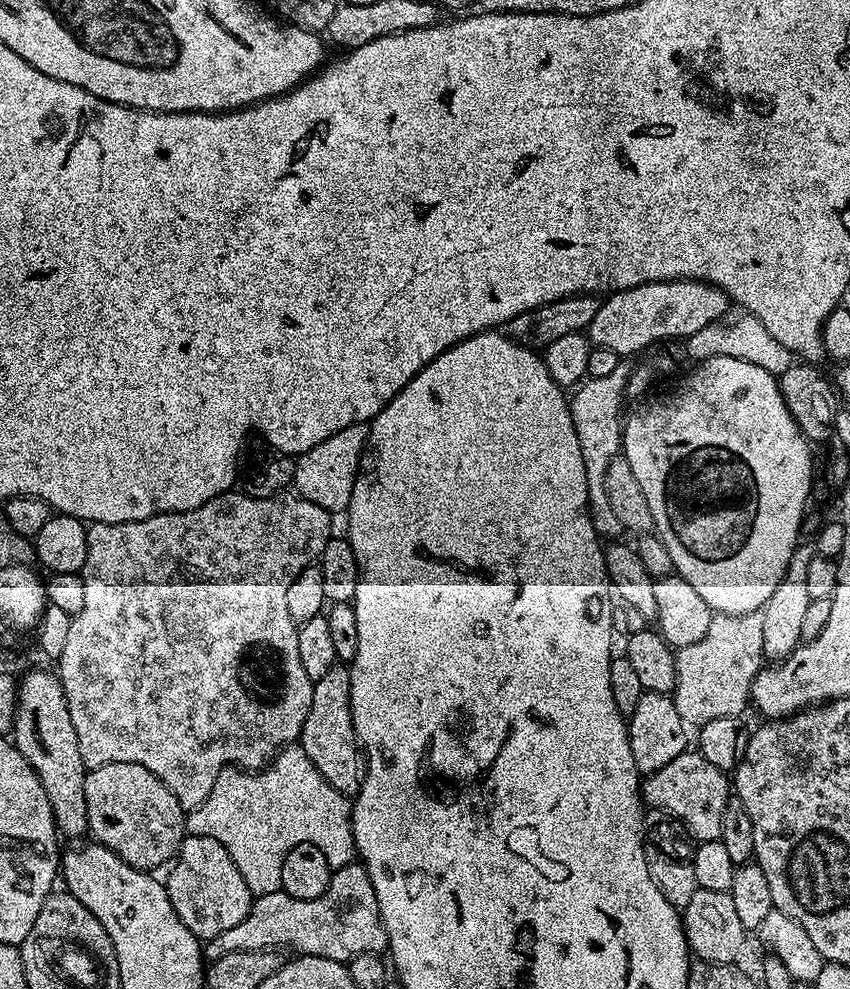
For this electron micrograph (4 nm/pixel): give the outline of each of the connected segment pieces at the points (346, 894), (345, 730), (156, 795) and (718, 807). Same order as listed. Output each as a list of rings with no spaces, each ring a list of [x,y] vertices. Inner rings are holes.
[[[353,862],[333,871],[330,886],[318,898],[303,900],[290,898],[282,890],[253,899],[252,908],[238,926],[222,930],[207,941],[209,961],[231,952],[267,952],[293,948],[302,956],[321,956],[331,960],[350,962],[355,956],[367,952],[380,954],[388,947],[388,935],[378,910],[378,898],[370,882],[370,874],[363,863]]]
[[[336,663],[323,678],[314,682],[314,702],[310,702],[310,714],[306,714],[298,743],[306,750],[310,762],[314,762],[318,774],[322,774],[334,790],[343,796],[355,797],[362,783],[362,752],[352,721],[350,671],[345,665]]]
[[[110,762],[87,773],[86,814],[95,843],[105,844],[118,858],[141,870],[163,869],[180,851],[186,835],[186,810],[178,798],[146,766],[134,762]]]
[[[685,750],[674,758],[674,762],[666,762],[662,770],[649,772],[642,780],[642,800],[648,808],[661,808],[670,814],[677,816],[690,830],[692,837],[698,842],[705,840],[718,840],[722,834],[722,814],[726,810],[730,799],[730,776],[729,773],[718,770],[718,766],[706,762],[699,751]]]

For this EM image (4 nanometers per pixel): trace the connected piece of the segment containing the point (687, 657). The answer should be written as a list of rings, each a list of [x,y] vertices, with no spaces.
[[[763,611],[744,615],[722,615],[715,613],[706,630],[706,637],[693,645],[677,649],[676,655],[676,686],[672,697],[679,716],[685,725],[699,728],[706,722],[716,718],[743,715],[751,699],[753,678],[760,671],[764,659],[762,650]]]

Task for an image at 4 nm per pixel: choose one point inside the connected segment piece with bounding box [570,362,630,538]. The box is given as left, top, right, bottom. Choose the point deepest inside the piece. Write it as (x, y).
(595, 404)

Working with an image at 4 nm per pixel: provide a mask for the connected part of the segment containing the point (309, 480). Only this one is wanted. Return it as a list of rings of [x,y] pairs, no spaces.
[[[368,424],[346,426],[346,430],[330,434],[326,442],[318,442],[318,446],[299,453],[296,473],[292,479],[295,495],[314,502],[314,506],[322,506],[322,510],[329,514],[347,513],[350,498],[354,494],[354,482],[360,473],[360,460],[364,456],[364,448],[368,445],[368,429]]]

